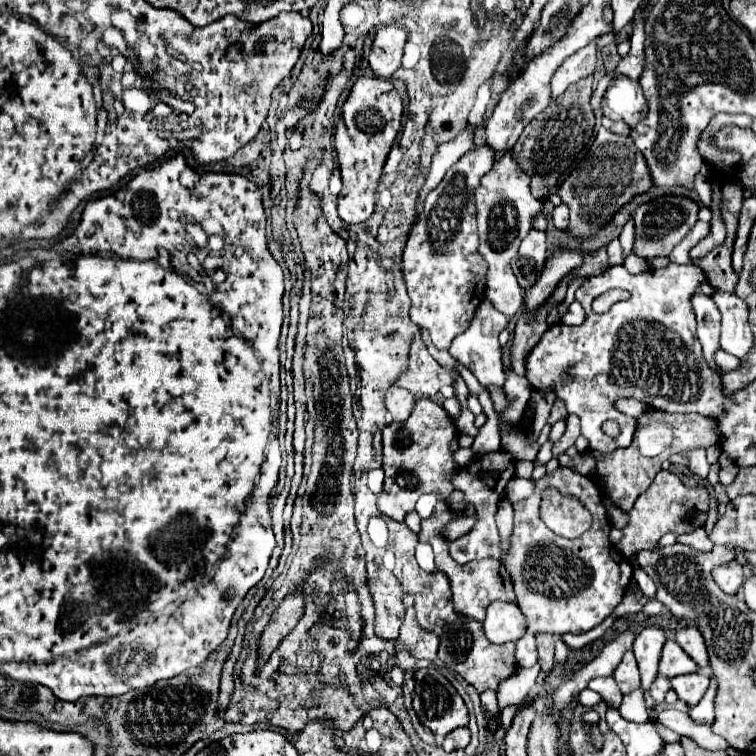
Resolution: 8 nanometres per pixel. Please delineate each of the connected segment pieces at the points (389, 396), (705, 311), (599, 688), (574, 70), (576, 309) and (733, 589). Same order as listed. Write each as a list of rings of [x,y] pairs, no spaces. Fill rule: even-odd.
[[[392,385],[386,391],[386,399],[384,401],[386,401],[386,409],[390,411],[394,421],[406,421],[406,417],[410,417],[412,407],[414,407],[412,393],[408,393],[406,389],[396,387],[396,385]]]
[[[696,293],[692,297],[692,309],[694,309],[696,321],[698,321],[698,339],[700,339],[702,349],[704,349],[704,359],[712,369],[716,369],[718,365],[716,365],[712,355],[718,349],[718,337],[720,337],[720,313],[718,313],[718,307],[714,305],[712,297]]]
[[[600,677],[600,679],[594,679],[594,681],[590,681],[588,689],[600,693],[602,699],[604,699],[608,705],[620,707],[620,703],[622,703],[622,693],[620,693],[620,689],[618,689],[618,685],[616,685],[616,681],[614,681],[612,677]]]
[[[596,41],[566,57],[566,61],[556,69],[552,77],[552,97],[562,95],[568,89],[568,85],[594,73],[594,69],[596,69]]]
[[[574,301],[570,305],[570,309],[568,309],[568,313],[564,315],[564,321],[562,323],[566,323],[566,325],[580,325],[582,319],[586,319],[586,313],[584,313],[582,305],[578,301]]]
[[[734,559],[730,563],[724,563],[724,565],[718,565],[714,567],[712,571],[712,579],[716,581],[716,585],[728,593],[728,595],[736,595],[738,589],[742,587],[744,583],[744,571],[742,571],[742,565]]]

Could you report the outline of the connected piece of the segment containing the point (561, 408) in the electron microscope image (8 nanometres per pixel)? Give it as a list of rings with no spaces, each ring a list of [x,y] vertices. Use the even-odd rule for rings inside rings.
[[[557,399],[553,407],[551,409],[549,418],[548,418],[548,424],[550,426],[554,425],[556,421],[559,421],[560,419],[566,419],[568,416],[567,410],[565,408],[565,405],[562,400]]]

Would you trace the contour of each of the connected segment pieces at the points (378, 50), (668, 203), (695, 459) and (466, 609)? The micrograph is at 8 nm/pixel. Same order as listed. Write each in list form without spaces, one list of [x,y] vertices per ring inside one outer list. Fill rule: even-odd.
[[[386,25],[376,31],[370,51],[370,67],[376,77],[392,77],[392,73],[400,67],[402,49],[406,43],[406,31],[398,25]]]
[[[662,195],[658,199],[652,199],[650,203],[640,205],[634,215],[634,227],[636,227],[634,255],[642,259],[668,257],[670,251],[686,237],[686,233],[694,227],[696,221],[698,221],[698,205],[686,197]]]
[[[688,451],[686,457],[690,459],[688,469],[690,469],[694,475],[698,475],[700,479],[706,479],[706,475],[708,475],[708,471],[710,471],[710,463],[706,461],[706,451],[692,451],[692,453]]]
[[[438,503],[434,507],[434,513],[432,517],[428,519],[422,519],[422,531],[418,533],[420,541],[426,541],[432,545],[434,549],[434,555],[436,555],[436,569],[440,569],[442,573],[448,575],[450,579],[450,587],[452,587],[452,597],[454,597],[454,607],[458,609],[458,613],[462,615],[468,615],[476,621],[484,621],[484,613],[486,613],[486,607],[492,603],[492,601],[516,601],[514,597],[514,589],[512,589],[512,581],[506,573],[506,569],[502,569],[502,565],[496,561],[496,559],[480,559],[480,561],[470,561],[466,565],[460,565],[456,563],[450,553],[448,553],[448,541],[440,535],[440,531],[446,527],[446,523],[450,523],[454,519],[454,515],[450,513],[448,505],[446,503]]]

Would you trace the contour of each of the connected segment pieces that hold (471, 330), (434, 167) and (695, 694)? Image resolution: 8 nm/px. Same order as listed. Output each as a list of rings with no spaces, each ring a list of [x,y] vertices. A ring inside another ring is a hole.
[[[484,299],[482,305],[478,307],[478,313],[474,315],[474,321],[466,329],[466,333],[458,335],[450,347],[452,357],[462,361],[484,387],[492,385],[492,383],[504,385],[506,375],[504,375],[504,367],[502,367],[502,347],[498,343],[498,335],[502,329],[506,329],[508,323],[510,323],[510,317],[506,317],[504,313],[498,313],[498,309],[494,309],[494,305],[490,305],[490,301]]]
[[[466,127],[458,137],[454,137],[452,141],[448,143],[442,143],[436,153],[432,155],[432,165],[430,165],[430,171],[426,175],[426,181],[422,185],[422,189],[418,191],[418,201],[416,201],[416,217],[414,217],[414,223],[418,221],[418,213],[422,211],[424,207],[424,201],[426,201],[426,195],[430,193],[430,189],[434,189],[442,177],[446,175],[446,171],[466,153],[474,147],[474,133],[470,127]]]
[[[690,673],[690,675],[678,675],[672,677],[672,689],[676,691],[678,699],[686,701],[690,707],[698,705],[708,689],[708,677],[702,673]]]

